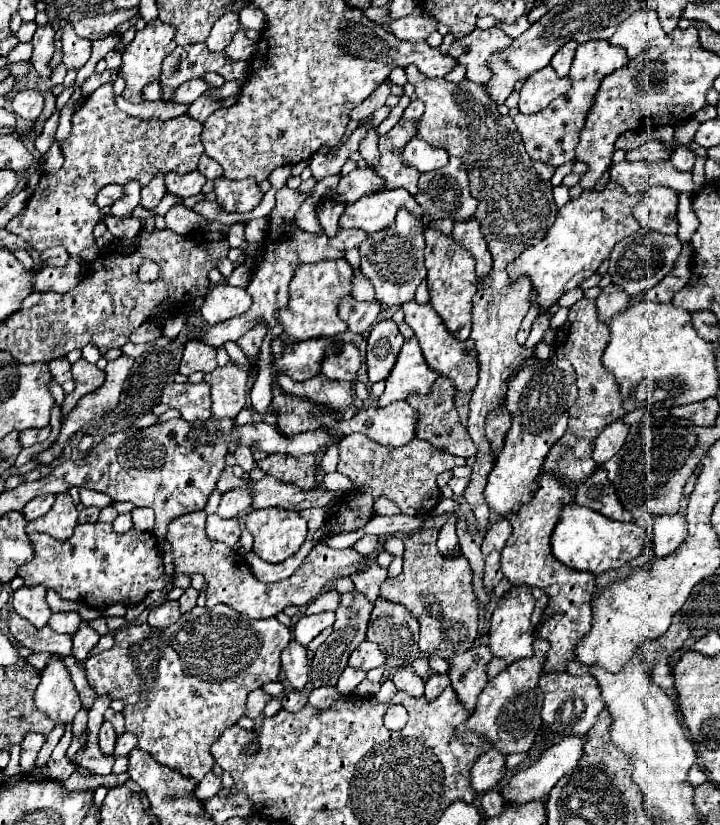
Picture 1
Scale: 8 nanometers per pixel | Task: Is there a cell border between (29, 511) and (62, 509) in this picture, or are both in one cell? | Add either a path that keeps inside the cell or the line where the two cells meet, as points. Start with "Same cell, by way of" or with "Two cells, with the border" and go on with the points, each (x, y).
Two cells, with the border (28, 521), (35, 520), (35, 518), (40, 518), (41, 516), (47, 514), (47, 512), (53, 507), (53, 504), (57, 499), (57, 493)

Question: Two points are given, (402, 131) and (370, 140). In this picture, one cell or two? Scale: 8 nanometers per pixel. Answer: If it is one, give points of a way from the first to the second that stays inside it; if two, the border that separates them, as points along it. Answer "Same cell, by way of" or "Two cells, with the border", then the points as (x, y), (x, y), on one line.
Two cells, with the border (374, 169), (377, 169), (377, 166), (379, 166), (380, 162), (378, 138)

